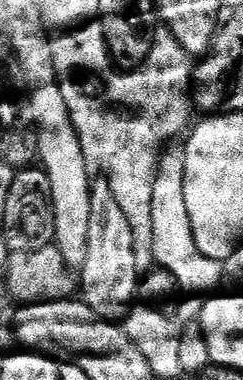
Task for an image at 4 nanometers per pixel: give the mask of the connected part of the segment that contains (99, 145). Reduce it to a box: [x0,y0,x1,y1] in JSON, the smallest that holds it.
[54,22,193,269]

